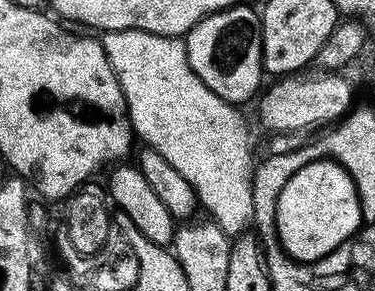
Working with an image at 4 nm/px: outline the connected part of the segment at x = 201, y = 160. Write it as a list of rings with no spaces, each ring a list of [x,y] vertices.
[[[107,31],[100,39],[104,53],[116,73],[126,98],[130,125],[149,150],[160,153],[194,187],[199,204],[211,220],[242,223],[255,214],[253,207],[253,175],[256,156],[250,152],[250,135],[237,106],[225,103],[212,93],[192,69],[185,42],[173,35],[157,35],[147,31]]]

